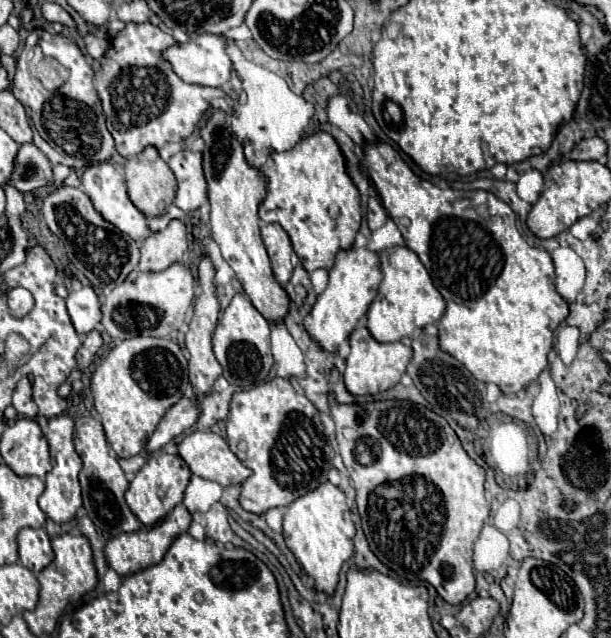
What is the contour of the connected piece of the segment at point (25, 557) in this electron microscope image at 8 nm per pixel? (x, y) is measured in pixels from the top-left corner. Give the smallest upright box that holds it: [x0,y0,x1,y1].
[17,529,53,573]

